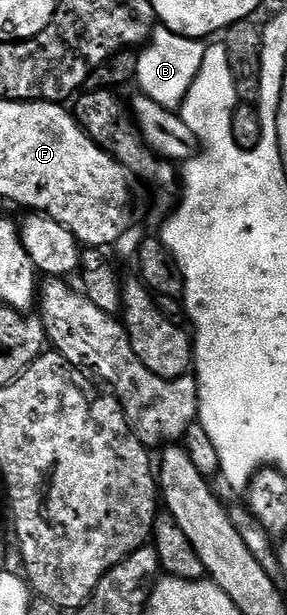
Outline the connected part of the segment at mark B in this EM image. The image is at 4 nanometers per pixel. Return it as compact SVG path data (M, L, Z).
M155 25L149 42L141 47L138 54L136 86L142 89L139 91L156 104L177 111L196 80L196 72L200 72L200 64L204 64L206 47L205 41L180 36L164 25Z

